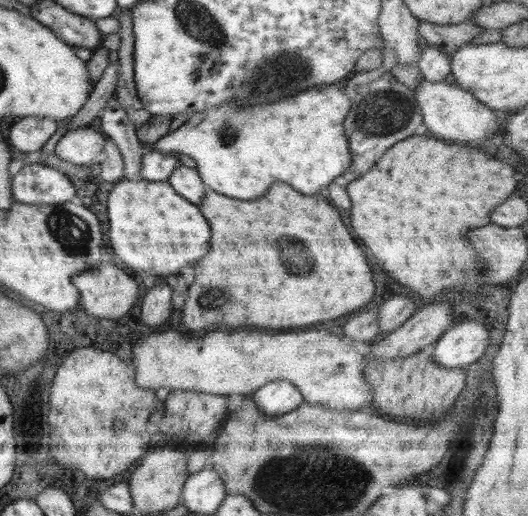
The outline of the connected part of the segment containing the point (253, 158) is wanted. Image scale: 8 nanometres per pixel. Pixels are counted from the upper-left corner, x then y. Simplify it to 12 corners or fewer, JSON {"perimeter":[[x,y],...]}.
{"perimeter":[[337,83],[227,102],[153,143],[207,188],[317,194],[351,166]]}

